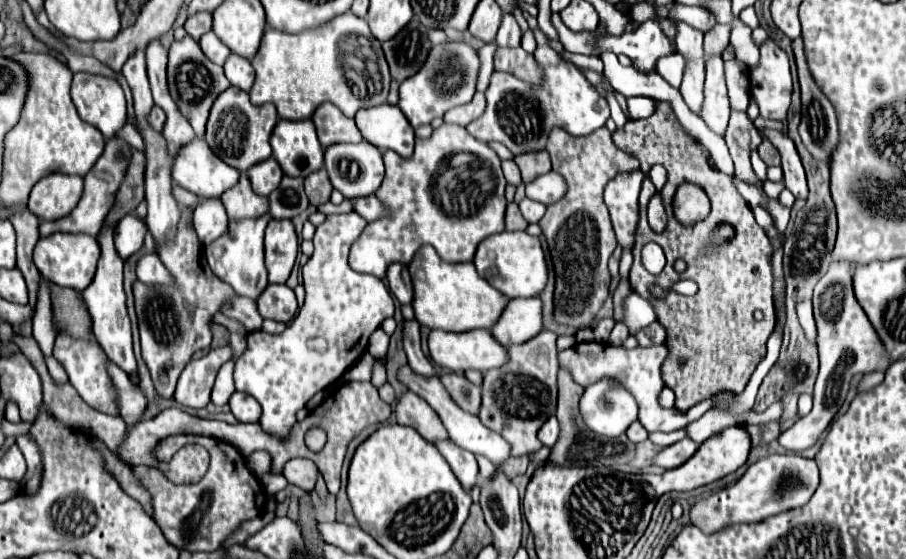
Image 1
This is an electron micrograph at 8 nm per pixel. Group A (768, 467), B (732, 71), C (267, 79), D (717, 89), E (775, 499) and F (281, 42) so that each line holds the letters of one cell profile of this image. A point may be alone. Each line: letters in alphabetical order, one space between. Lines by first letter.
A E
B
C F
D

